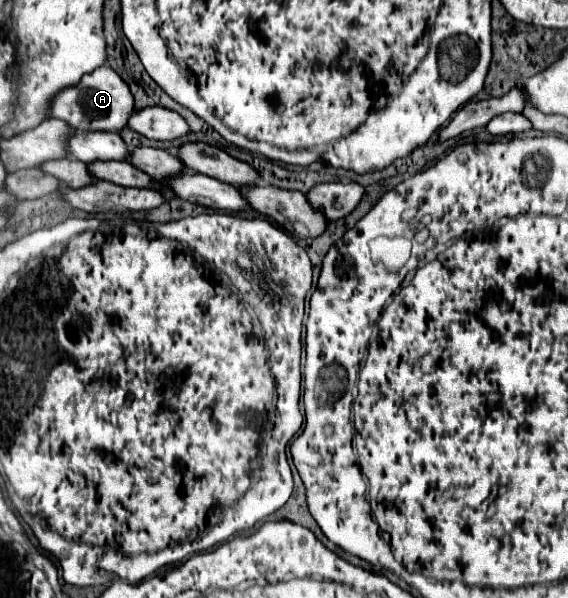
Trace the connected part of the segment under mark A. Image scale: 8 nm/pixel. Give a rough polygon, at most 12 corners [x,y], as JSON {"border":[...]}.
{"border":[[106,65],[62,89],[50,119],[76,131],[120,131],[134,103]]}

